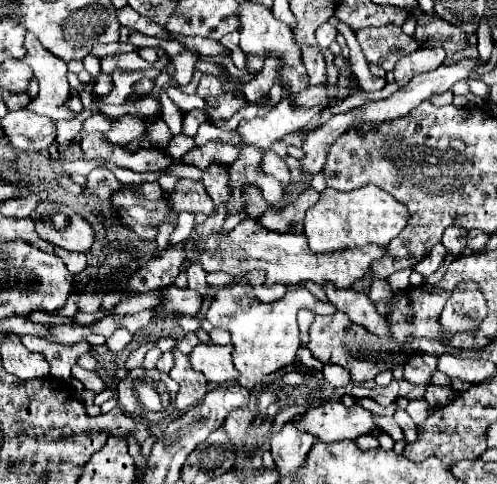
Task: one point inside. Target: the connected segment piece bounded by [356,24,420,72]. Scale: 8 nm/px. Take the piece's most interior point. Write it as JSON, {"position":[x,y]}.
{"position":[384,46]}

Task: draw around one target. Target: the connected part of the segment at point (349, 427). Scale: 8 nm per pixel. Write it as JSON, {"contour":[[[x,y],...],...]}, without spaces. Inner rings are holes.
{"contour":[[[328,402],[308,410],[296,426],[320,442],[338,442],[346,438],[356,440],[358,436],[370,434],[378,428],[370,410],[362,408],[360,404],[348,408],[342,402]]]}

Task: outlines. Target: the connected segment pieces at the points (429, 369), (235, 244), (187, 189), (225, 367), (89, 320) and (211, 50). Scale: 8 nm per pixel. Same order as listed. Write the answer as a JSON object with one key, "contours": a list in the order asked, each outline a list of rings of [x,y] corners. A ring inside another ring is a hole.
{"contours":[[[[418,356],[418,360],[410,360],[404,368],[404,378],[412,384],[430,384],[432,374],[438,370],[436,368],[438,360],[432,356]]],[[[242,220],[234,230],[220,234],[214,232],[210,238],[200,240],[194,236],[194,240],[186,246],[186,258],[190,262],[198,262],[206,272],[226,272],[228,276],[246,276],[250,270],[260,268],[266,270],[266,286],[272,286],[276,282],[280,284],[300,284],[300,282],[334,282],[336,288],[352,288],[352,284],[364,280],[370,276],[372,262],[382,258],[386,248],[368,244],[362,248],[350,248],[340,252],[326,252],[316,254],[308,248],[304,234],[280,234],[266,230],[258,220]],[[202,248],[202,254],[196,254],[194,250]]],[[[178,180],[176,190],[168,196],[168,200],[174,212],[204,212],[208,216],[216,212],[216,204],[208,196],[202,182]]],[[[198,344],[190,354],[190,362],[194,370],[202,372],[214,384],[228,384],[238,376],[232,364],[232,344]]],[[[102,311],[95,313],[76,313],[72,319],[77,322],[79,325],[90,325],[104,319],[107,315]]],[[[178,36],[178,40],[186,46],[186,48],[194,48],[198,54],[202,56],[214,56],[214,54],[226,54],[228,50],[224,46],[220,46],[218,40],[210,40],[210,38],[200,38],[200,36]]]]}

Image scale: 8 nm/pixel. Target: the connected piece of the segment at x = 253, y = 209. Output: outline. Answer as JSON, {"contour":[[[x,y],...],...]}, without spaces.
{"contour":[[[244,186],[246,190],[246,200],[248,200],[248,206],[246,206],[246,214],[250,218],[260,218],[266,210],[270,210],[270,204],[262,198],[260,190],[256,186]]]}

